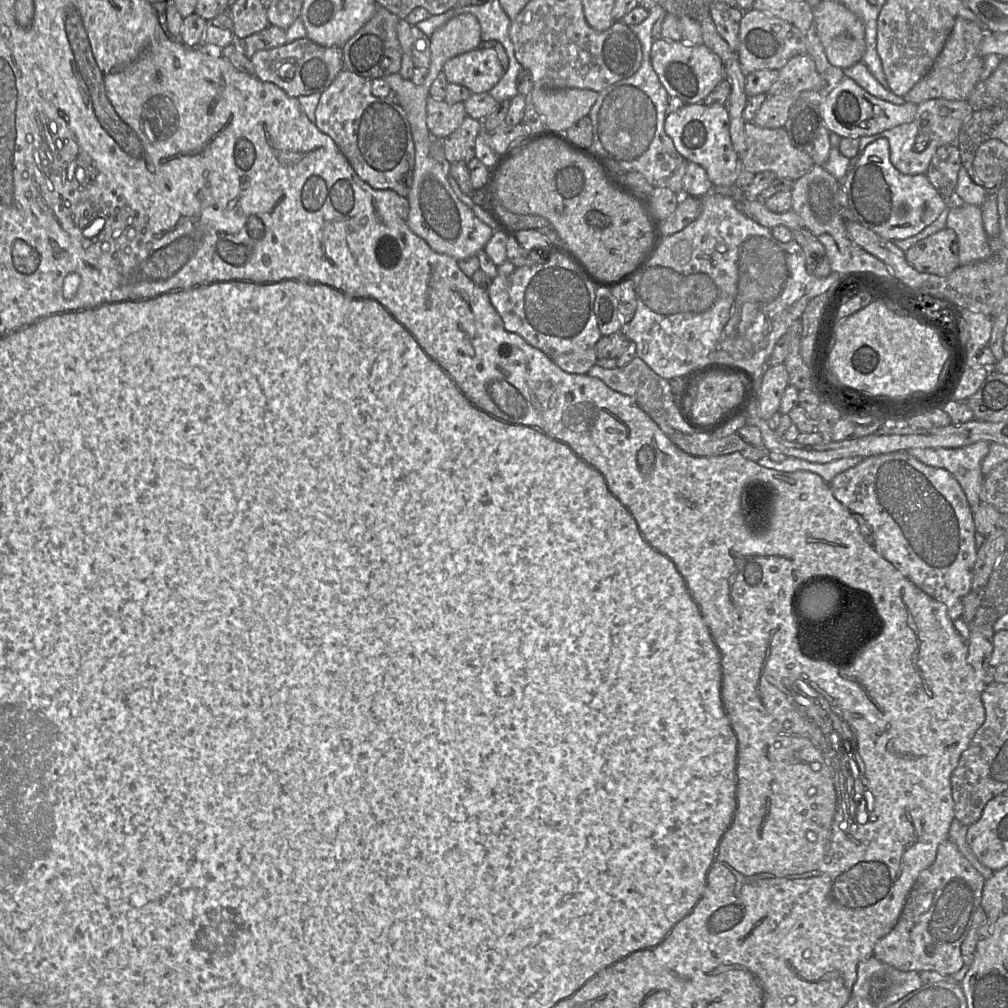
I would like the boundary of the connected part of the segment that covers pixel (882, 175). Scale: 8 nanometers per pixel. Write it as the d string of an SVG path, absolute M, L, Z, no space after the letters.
M882 137L876 140L875 142L869 144L861 158L857 161L855 166L846 174L845 178L841 181L841 186L844 188L845 193L847 194L848 198L848 209L853 213L855 216L855 221L861 224L862 226L872 230L877 235L884 239L888 239L890 241L894 240L901 240L906 239L911 236L914 236L921 232L924 228L928 225L933 223L940 213L947 207L947 202L945 199L938 193L938 191L933 187L930 183L926 174L918 174L918 175L905 175L900 173L891 163L890 161L890 148L889 142L886 138Z

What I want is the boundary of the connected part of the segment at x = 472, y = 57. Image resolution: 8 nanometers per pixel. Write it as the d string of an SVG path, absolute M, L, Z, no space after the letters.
M480 47L449 59L442 71L449 83L462 85L473 94L489 92L505 72L497 54Z

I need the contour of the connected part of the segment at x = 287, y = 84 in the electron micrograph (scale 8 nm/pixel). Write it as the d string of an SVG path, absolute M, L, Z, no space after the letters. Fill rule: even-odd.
M301 38L282 46L259 50L251 57L254 76L271 82L289 96L298 98L324 92L340 71L344 69L342 48L324 47L308 38Z

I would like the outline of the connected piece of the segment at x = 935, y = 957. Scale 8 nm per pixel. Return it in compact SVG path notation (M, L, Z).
M943 841L933 864L923 870L916 880L896 925L876 943L873 955L904 972L936 971L945 977L957 973L964 966L961 944L968 934L976 910L981 906L985 881L952 841Z

